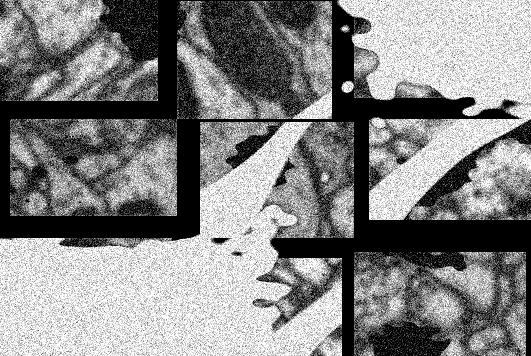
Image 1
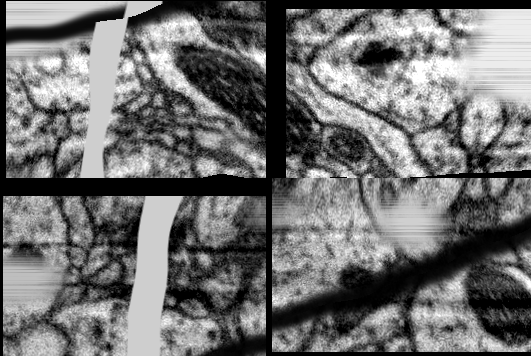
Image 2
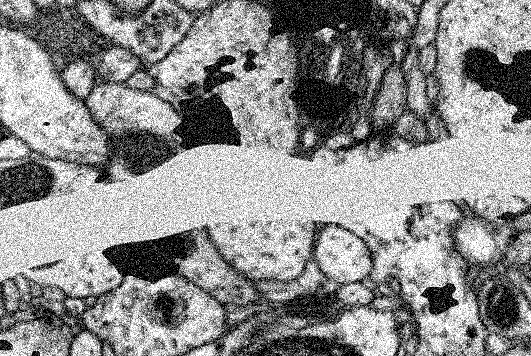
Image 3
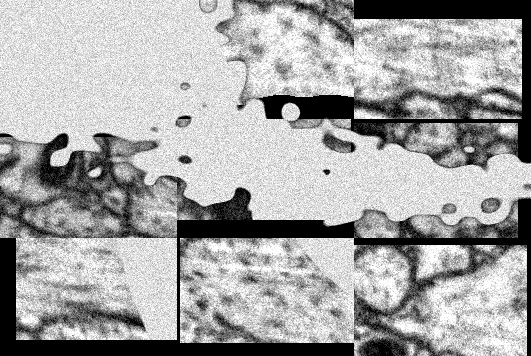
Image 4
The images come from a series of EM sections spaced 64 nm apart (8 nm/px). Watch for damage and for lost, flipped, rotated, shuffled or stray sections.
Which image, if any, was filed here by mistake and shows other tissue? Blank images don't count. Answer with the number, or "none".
4

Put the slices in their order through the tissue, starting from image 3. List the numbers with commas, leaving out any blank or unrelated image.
3, 2, 1

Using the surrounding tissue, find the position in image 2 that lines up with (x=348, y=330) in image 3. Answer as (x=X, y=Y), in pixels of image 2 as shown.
(x=197, y=38)

